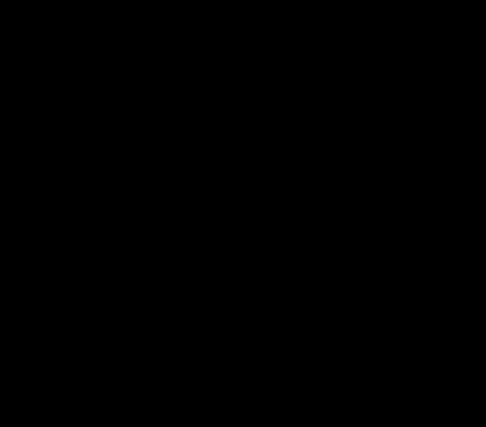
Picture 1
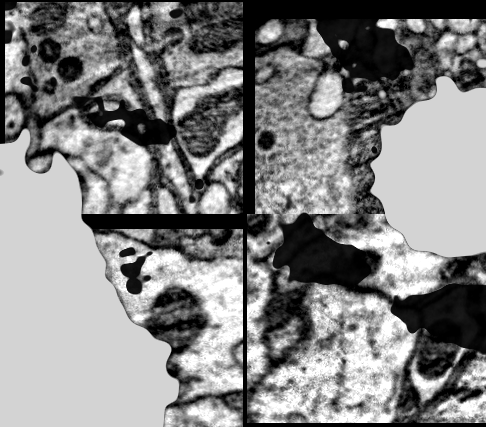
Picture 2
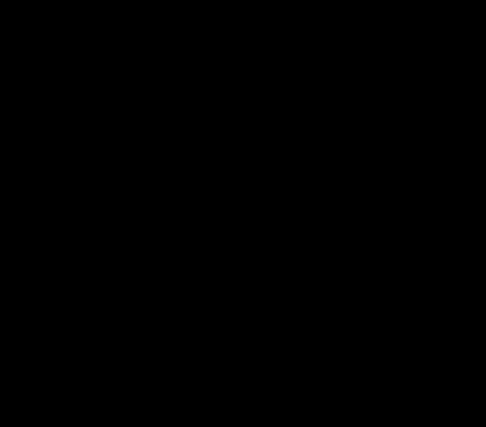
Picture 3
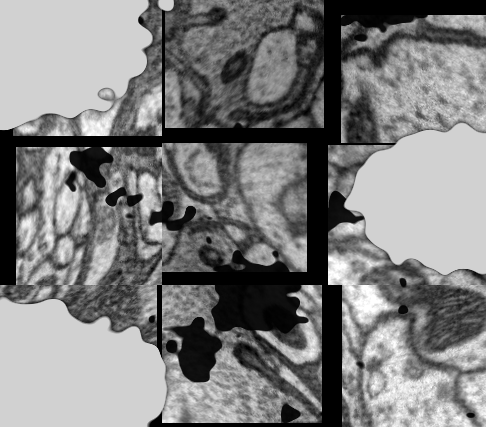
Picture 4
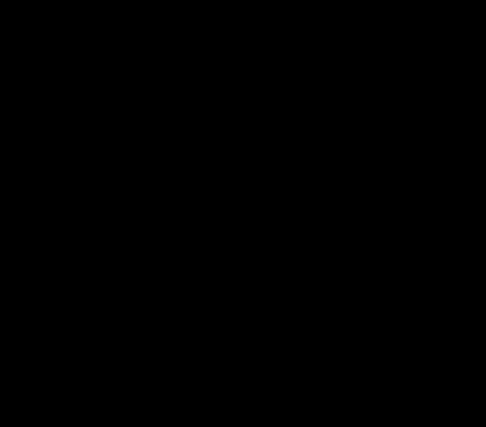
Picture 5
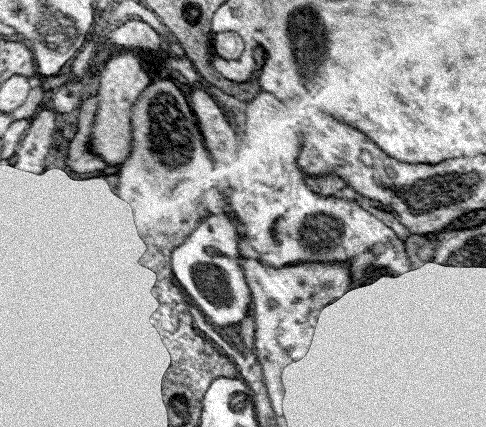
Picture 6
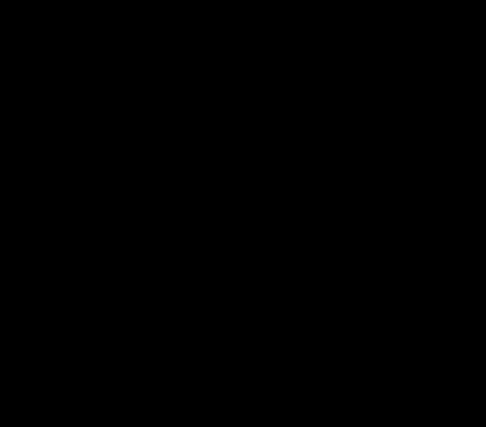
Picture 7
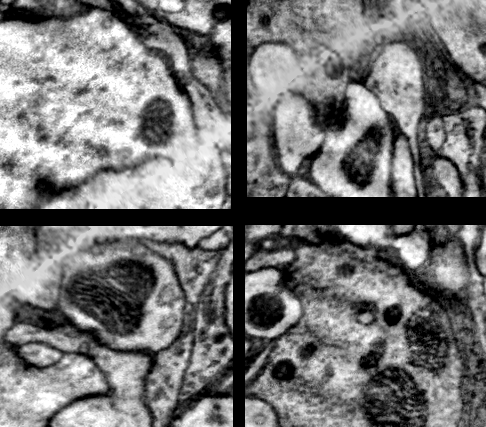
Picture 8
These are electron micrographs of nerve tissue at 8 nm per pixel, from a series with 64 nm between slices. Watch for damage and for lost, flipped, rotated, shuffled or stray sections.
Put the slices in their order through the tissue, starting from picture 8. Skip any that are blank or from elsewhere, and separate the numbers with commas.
8, 4, 6, 2

